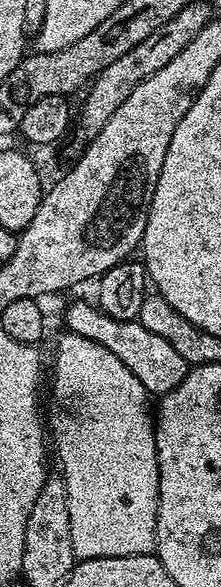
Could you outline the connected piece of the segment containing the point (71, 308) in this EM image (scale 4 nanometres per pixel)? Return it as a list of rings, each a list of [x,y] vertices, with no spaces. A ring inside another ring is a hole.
[[[72,302],[68,306],[68,311],[64,314],[64,322],[67,333],[86,336],[86,340],[94,340],[94,344],[102,344],[102,348],[110,348],[134,376],[146,388],[149,395],[163,396],[168,394],[187,376],[190,364],[178,356],[177,350],[172,347],[167,340],[162,340],[162,336],[154,336],[154,332],[146,332],[142,328],[140,321],[119,322],[110,316],[106,316],[100,310],[99,305],[88,302]]]

